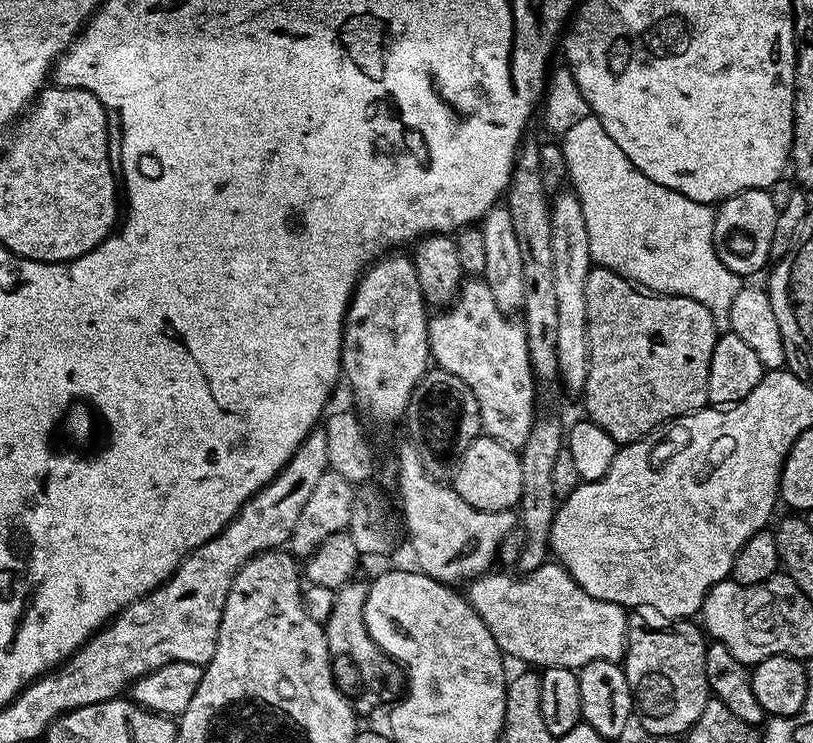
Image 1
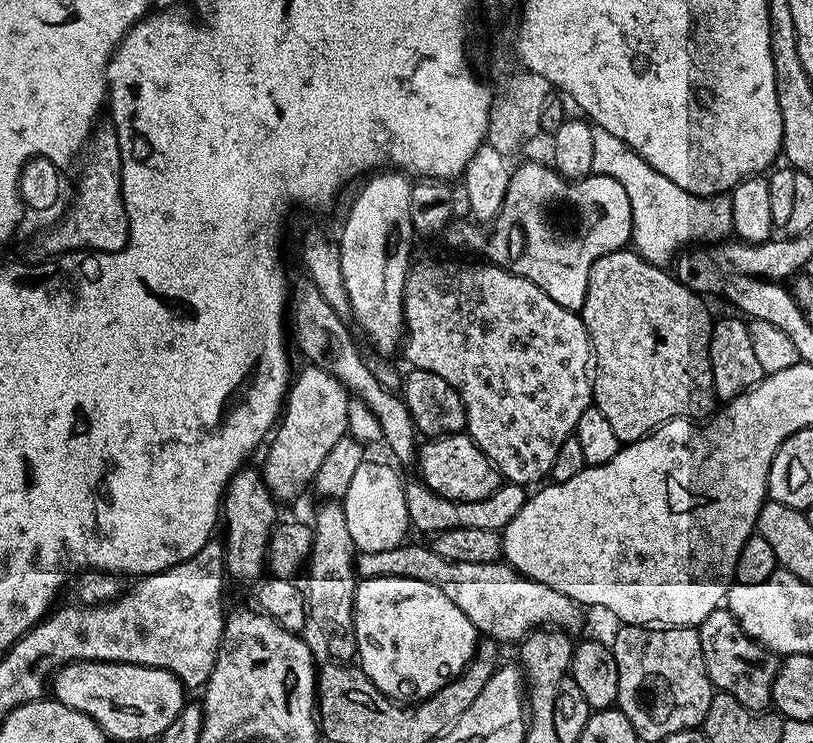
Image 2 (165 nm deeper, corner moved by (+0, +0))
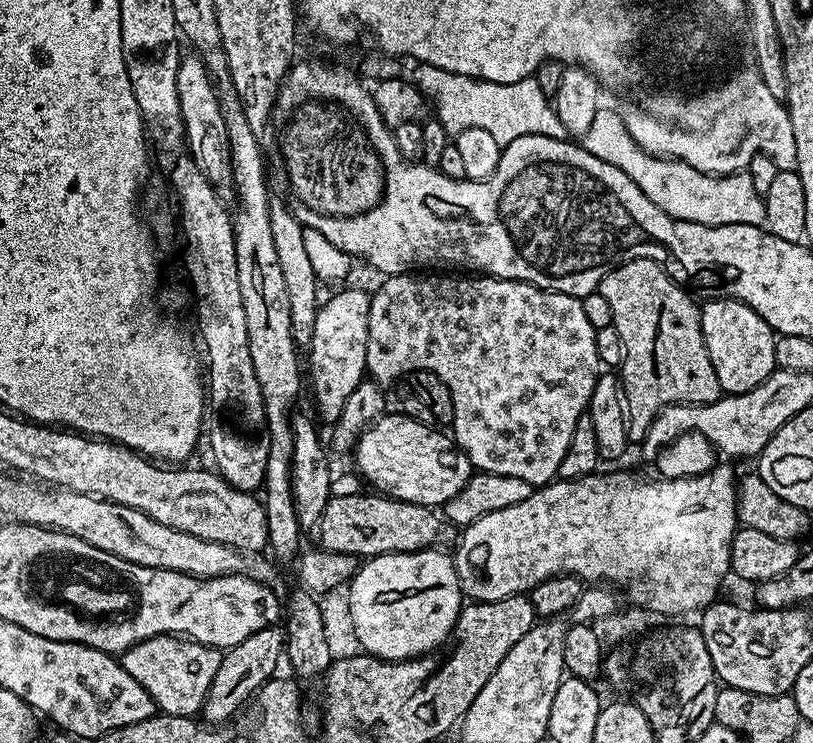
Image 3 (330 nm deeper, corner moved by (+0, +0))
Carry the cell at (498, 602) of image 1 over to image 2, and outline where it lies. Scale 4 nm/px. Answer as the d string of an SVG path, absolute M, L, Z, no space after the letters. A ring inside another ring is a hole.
M405 542L395 546L392 550L375 551L374 553L361 552L356 557L356 574L360 580L369 580L370 578L414 578L420 582L430 582L442 590L466 618L476 628L477 633L484 632L489 641L501 642L500 640L513 640L519 642L524 639L528 633L536 628L551 626L561 629L569 634L576 634L583 622L584 616L581 605L572 600L566 594L554 590L537 580L529 580L528 577L519 575L515 570L508 567L507 563L497 562L495 564L475 564L474 562L450 562L438 554L435 547L424 544L411 544Z

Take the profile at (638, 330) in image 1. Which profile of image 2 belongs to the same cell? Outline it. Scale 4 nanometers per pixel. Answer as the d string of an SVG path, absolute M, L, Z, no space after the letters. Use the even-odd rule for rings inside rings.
M635 250L611 252L590 266L590 282L586 286L586 298L579 314L584 319L592 343L592 402L598 410L602 410L602 414L606 414L621 445L641 440L667 420L713 415L718 404L710 366L714 316L708 313L707 306L700 300L703 299L676 279L671 271L659 264L646 262Z

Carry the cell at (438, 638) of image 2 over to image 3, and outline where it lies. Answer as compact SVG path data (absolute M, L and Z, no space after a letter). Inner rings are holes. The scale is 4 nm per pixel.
M423 548L420 552L391 552L365 559L357 567L346 588L348 616L352 619L356 640L367 655L377 656L380 660L415 660L417 656L435 653L451 637L462 607L462 593L455 559L446 553L438 548Z

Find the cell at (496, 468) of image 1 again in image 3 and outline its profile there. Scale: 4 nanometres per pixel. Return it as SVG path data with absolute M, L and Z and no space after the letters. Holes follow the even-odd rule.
M385 414L379 420L372 421L368 425L368 429L360 435L360 440L354 449L354 455L356 455L355 471L367 483L369 480L376 487L373 489L377 493L390 496L393 500L414 502L433 510L439 509L448 504L450 498L454 498L459 492L465 491L469 487L468 479L471 476L473 479L474 469L470 458L466 458L466 454L457 446L455 439L448 434L443 436L438 431L435 427L413 420L407 414L401 414L401 416Z

